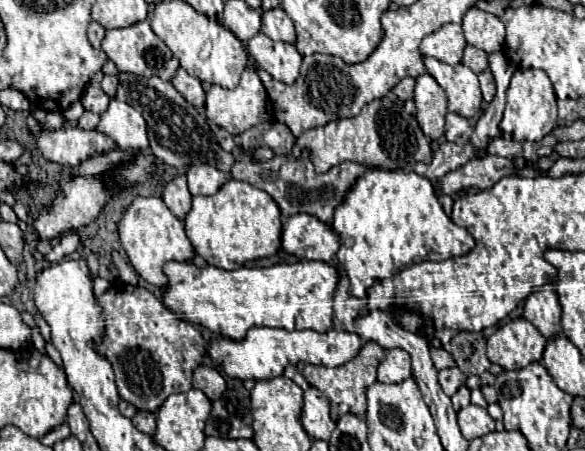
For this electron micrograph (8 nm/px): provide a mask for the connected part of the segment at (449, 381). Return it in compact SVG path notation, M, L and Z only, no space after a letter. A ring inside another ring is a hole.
M454 366L454 368L446 368L446 370L440 370L438 372L438 380L440 380L440 386L442 386L442 390L448 394L448 396L452 396L460 386L462 386L462 382L464 382L464 374Z

